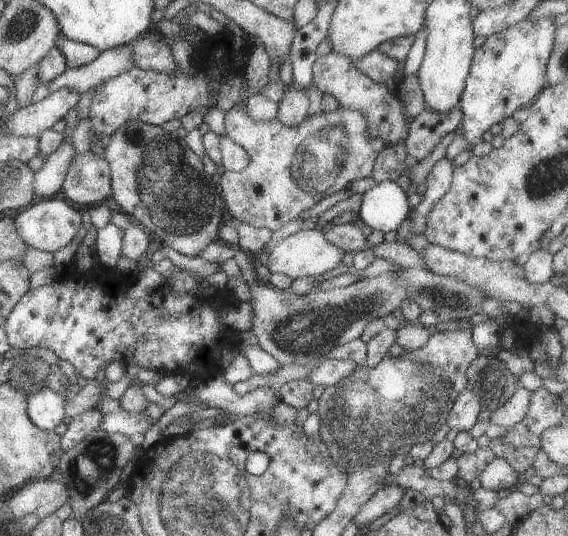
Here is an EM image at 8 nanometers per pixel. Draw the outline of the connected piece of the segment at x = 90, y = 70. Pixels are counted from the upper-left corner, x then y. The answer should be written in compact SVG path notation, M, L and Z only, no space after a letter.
M124 44L103 52L88 65L77 68L68 68L44 85L54 93L60 88L76 90L80 95L106 80L118 77L135 66L133 49L130 44Z

